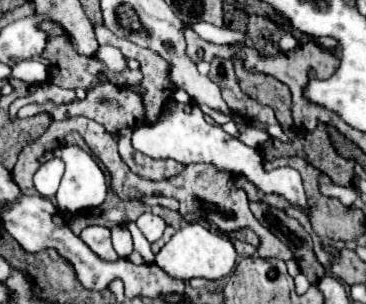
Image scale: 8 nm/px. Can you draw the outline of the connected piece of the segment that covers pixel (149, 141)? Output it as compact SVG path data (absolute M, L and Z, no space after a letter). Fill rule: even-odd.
M195 101L189 103L177 103L177 109L171 115L159 117L151 125L137 127L131 135L131 143L137 151L153 157L153 159L175 159L183 165L191 163L213 163L217 171L229 171L229 175L237 177L247 177L249 183L253 183L259 191L267 195L281 195L285 197L295 209L307 211L309 209L309 197L303 189L301 175L295 169L275 169L275 171L265 171L263 161L257 149L243 145L229 133L225 133L219 127L213 127L205 121L201 109L195 105Z

